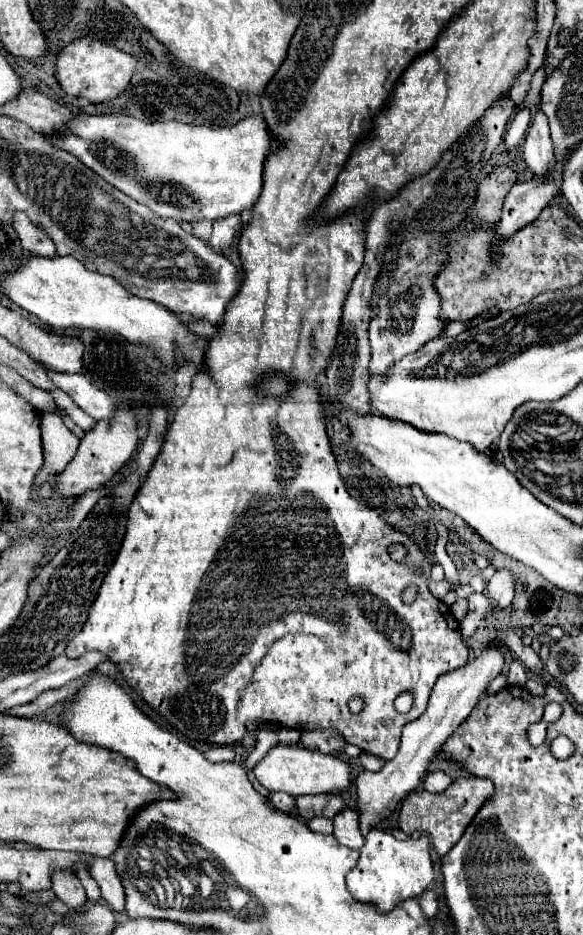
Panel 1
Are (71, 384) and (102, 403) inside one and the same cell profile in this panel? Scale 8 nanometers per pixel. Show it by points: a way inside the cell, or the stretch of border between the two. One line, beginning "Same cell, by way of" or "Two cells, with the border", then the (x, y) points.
Same cell, by way of (80, 382)

